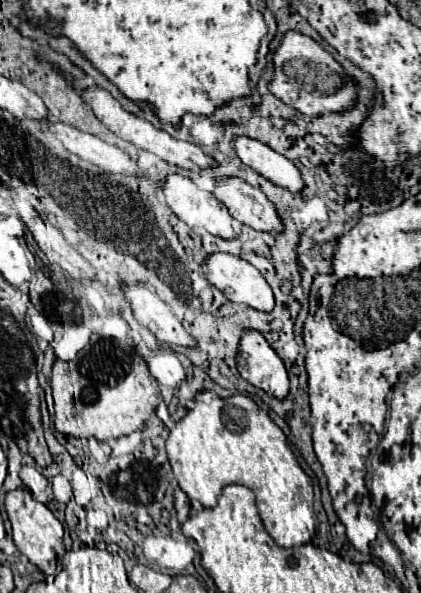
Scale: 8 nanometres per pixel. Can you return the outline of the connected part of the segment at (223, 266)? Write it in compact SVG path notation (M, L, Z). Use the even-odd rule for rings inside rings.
M214 252L202 262L202 270L206 274L206 280L212 286L216 286L230 302L244 304L244 306L264 310L264 312L270 312L274 308L272 288L266 284L264 276L250 262L242 260L240 256L232 256L232 254L226 254L226 252Z

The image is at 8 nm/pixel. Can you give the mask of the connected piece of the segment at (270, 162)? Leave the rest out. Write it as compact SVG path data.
M236 136L234 150L244 164L264 174L268 180L280 186L286 186L292 192L298 192L304 188L298 168L290 160L286 160L282 154L274 152L268 144L250 136Z

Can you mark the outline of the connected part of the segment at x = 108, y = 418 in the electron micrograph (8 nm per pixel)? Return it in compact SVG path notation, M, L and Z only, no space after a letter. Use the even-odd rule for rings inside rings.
M114 340L86 346L74 360L56 360L50 384L56 412L54 426L58 432L74 438L108 440L132 434L154 414L160 400L158 384L144 358Z

